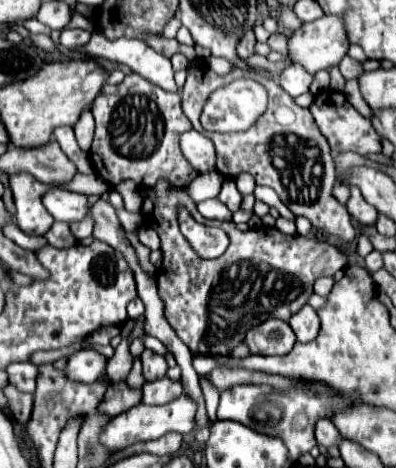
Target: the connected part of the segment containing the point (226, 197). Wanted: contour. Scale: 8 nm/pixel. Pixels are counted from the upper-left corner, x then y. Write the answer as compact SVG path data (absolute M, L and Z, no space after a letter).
M224 180L224 184L222 184L222 192L220 192L218 200L220 200L220 202L224 202L224 204L230 208L230 212L240 210L242 194L238 192L238 188L236 188L234 180Z

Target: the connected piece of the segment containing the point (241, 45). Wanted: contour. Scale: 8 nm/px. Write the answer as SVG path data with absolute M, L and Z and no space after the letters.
M246 32L242 36L242 40L238 42L238 56L240 58L248 58L250 54L254 54L254 44L256 44L256 38L254 38L254 32Z

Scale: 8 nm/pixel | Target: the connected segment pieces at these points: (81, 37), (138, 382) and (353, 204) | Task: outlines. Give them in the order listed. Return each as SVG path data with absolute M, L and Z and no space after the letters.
M62 30L62 36L60 36L60 44L68 50L76 50L80 46L86 46L90 42L90 32L86 30Z
M136 358L134 364L132 364L132 370L130 370L128 378L126 378L126 384L128 384L130 388L140 388L144 382L146 382L146 380L144 380L144 376L142 376L142 364L140 364L140 358Z
M350 186L350 200L346 202L346 210L358 224L374 224L378 218L378 210L364 200L356 186Z

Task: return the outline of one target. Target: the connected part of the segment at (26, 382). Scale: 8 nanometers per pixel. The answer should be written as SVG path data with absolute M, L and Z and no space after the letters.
M12 362L8 364L6 372L10 376L10 384L20 388L22 392L34 392L38 368L32 362Z

